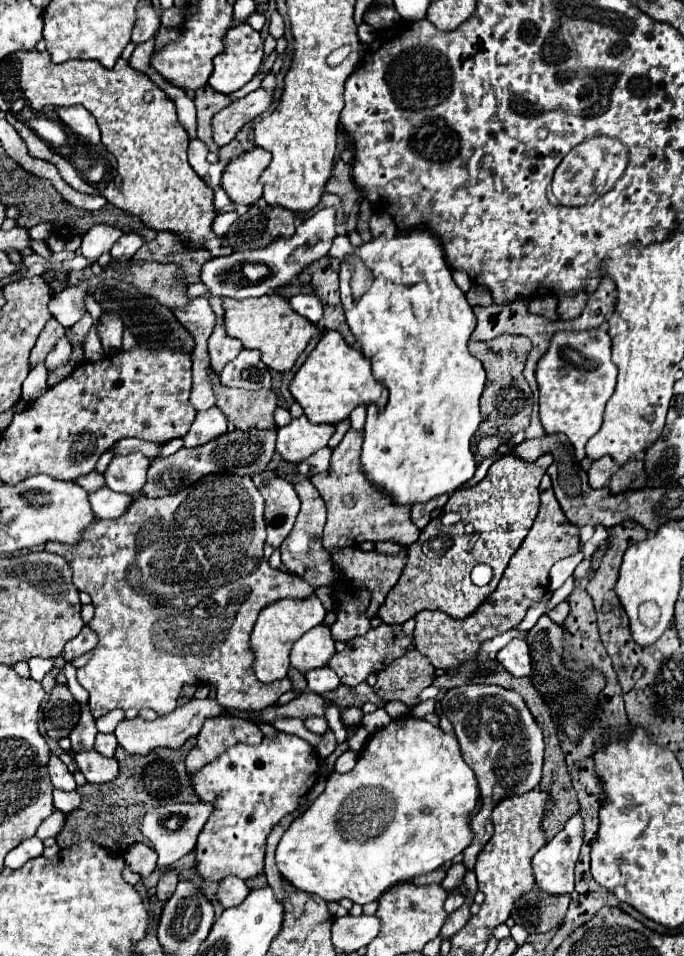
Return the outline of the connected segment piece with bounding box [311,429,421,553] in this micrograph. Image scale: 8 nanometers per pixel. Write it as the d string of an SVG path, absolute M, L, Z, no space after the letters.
M349 429L349 433L343 437L343 441L333 449L331 455L331 467L325 473L313 475L311 483L321 493L329 517L323 531L323 547L333 553L335 549L343 547L355 547L363 541L395 541L401 547L409 547L417 541L419 529L413 527L409 515L411 507L397 507L389 495L383 495L379 487L373 487L369 479L365 479L365 473L361 471L361 431Z

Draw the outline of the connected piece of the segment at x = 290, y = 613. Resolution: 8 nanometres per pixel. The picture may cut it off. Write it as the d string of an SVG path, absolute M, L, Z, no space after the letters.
M311 595L307 599L281 599L277 603L271 603L265 607L255 623L253 635L251 635L251 645L255 651L255 675L261 683L273 683L277 679L283 679L289 669L289 651L293 643L307 633L309 629L321 625L325 619L325 607L321 601Z

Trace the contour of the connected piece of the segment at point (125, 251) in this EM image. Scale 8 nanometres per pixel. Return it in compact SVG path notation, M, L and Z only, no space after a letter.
M123 235L111 249L113 259L131 259L137 249L143 245L143 239L139 235Z

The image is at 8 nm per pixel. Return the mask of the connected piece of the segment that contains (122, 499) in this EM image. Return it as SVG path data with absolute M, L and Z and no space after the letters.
M103 487L95 493L89 493L89 503L93 507L93 513L99 519L117 519L129 509L129 505L133 503L133 497L125 493L115 493L109 487Z

